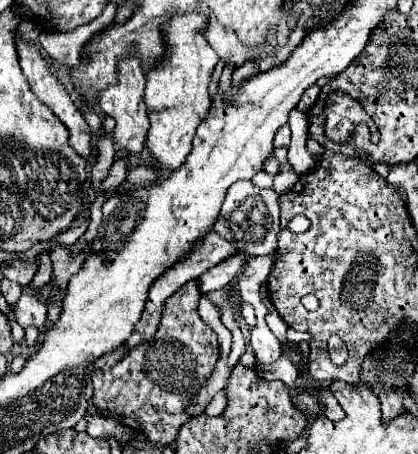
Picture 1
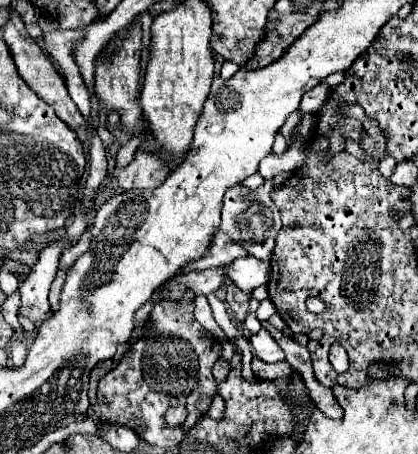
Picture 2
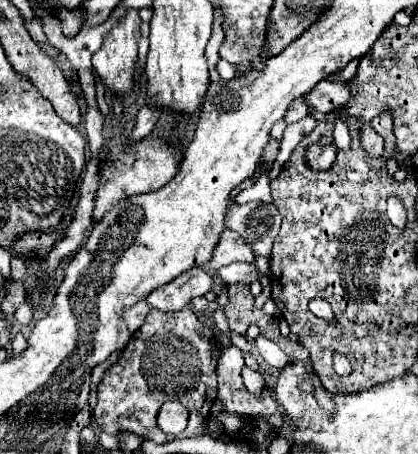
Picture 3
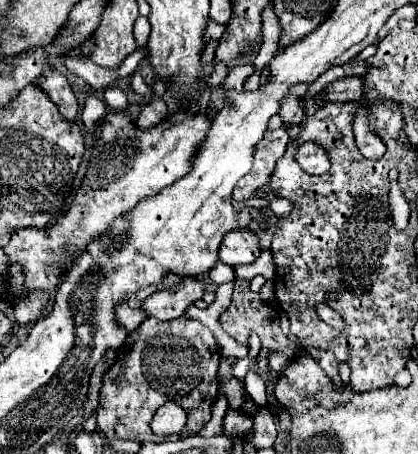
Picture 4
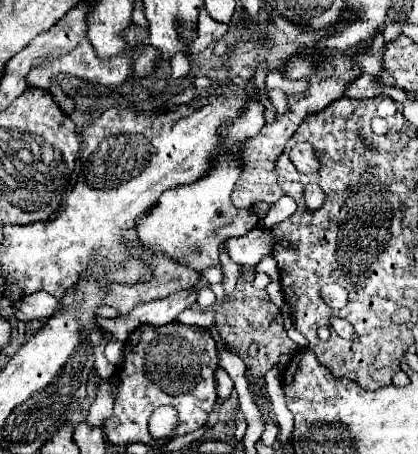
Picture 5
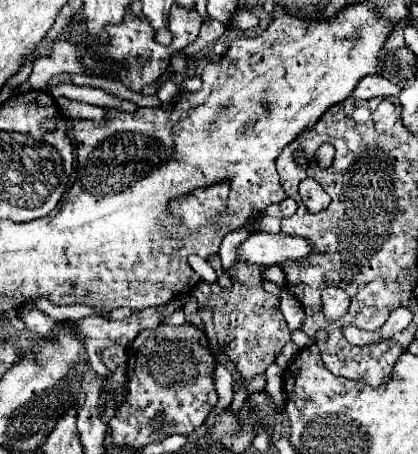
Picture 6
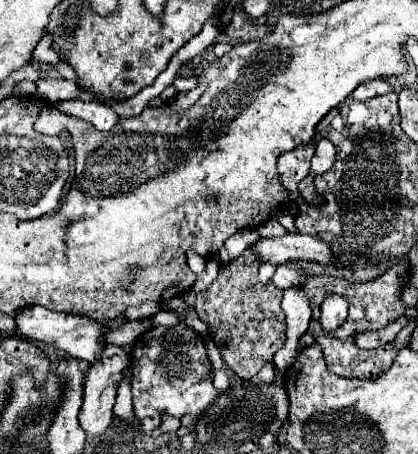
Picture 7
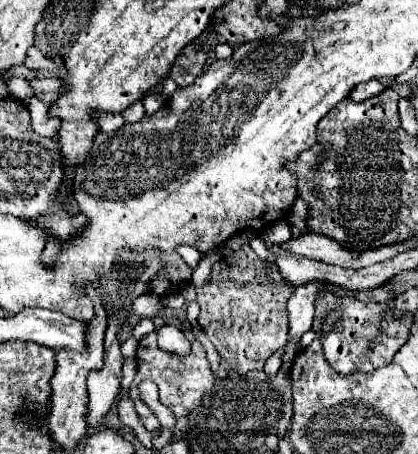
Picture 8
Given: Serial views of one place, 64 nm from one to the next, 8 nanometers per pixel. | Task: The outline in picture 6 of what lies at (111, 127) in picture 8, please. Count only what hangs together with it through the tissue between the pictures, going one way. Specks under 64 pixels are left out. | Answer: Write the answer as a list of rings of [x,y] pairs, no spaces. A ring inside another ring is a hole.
[[[58,98],[56,104],[64,118],[86,118],[86,120],[102,122],[106,116],[106,110],[100,106],[92,106],[92,104],[84,104],[84,102],[68,100],[68,98]]]

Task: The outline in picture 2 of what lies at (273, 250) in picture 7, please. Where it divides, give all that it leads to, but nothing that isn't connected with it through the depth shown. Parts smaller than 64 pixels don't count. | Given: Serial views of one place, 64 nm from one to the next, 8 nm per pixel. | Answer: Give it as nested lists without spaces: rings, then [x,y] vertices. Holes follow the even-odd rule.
[[[216,232],[214,238],[212,238],[212,244],[208,246],[208,252],[204,254],[204,258],[188,262],[188,264],[182,268],[182,272],[192,272],[192,270],[198,272],[198,270],[206,270],[206,268],[226,266],[226,264],[230,264],[232,260],[236,260],[236,258],[240,258],[240,256],[248,256],[246,250],[244,250],[240,244],[232,242],[226,234]]]

